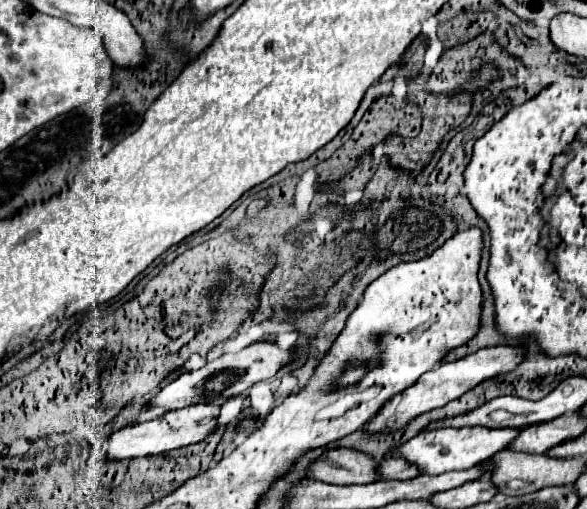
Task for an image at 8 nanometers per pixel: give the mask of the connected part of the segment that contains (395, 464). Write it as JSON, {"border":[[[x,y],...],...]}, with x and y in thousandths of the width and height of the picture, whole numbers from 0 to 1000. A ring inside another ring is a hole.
{"border":[[[663,900],[656,908],[646,908],[642,923],[649,943],[697,943],[714,935],[714,923],[690,908],[687,900]]]}

